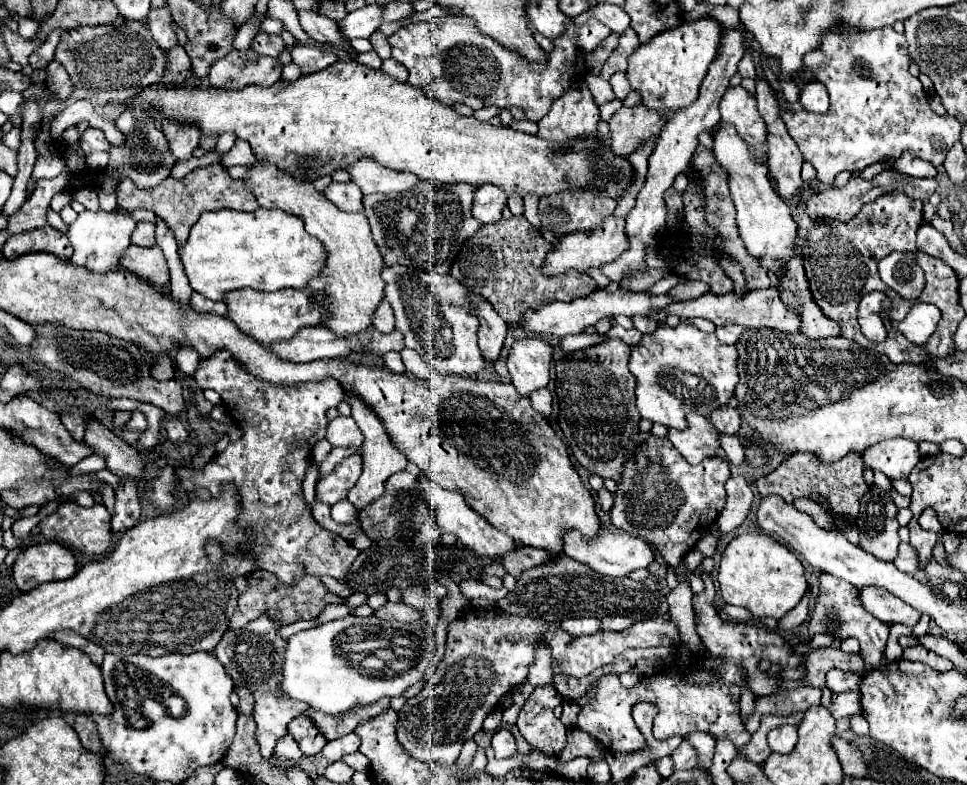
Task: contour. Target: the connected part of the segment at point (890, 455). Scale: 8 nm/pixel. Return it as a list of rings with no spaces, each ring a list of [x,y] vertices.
[[[892,438],[870,446],[862,458],[866,468],[880,470],[890,480],[906,480],[910,470],[920,462],[920,452],[916,442],[910,442],[908,438]]]

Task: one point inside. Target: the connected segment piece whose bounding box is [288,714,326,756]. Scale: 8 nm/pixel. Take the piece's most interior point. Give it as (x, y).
(301, 729)

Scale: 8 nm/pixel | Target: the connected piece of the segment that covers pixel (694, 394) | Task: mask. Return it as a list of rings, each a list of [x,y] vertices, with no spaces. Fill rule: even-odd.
[[[660,324],[654,334],[642,336],[638,346],[632,346],[628,368],[636,376],[636,408],[642,418],[660,422],[668,428],[686,426],[688,410],[710,416],[718,406],[728,404],[738,384],[736,370],[738,352],[734,346],[720,344],[714,334],[706,334],[692,324],[670,328]],[[704,386],[712,388],[712,396],[704,396]]]

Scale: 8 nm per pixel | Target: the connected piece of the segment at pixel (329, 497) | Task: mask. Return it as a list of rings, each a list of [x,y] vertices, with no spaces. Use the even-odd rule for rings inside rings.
[[[352,454],[344,458],[328,476],[318,478],[316,496],[320,502],[332,506],[340,500],[348,498],[348,490],[358,482],[362,474],[362,458],[360,454]]]

